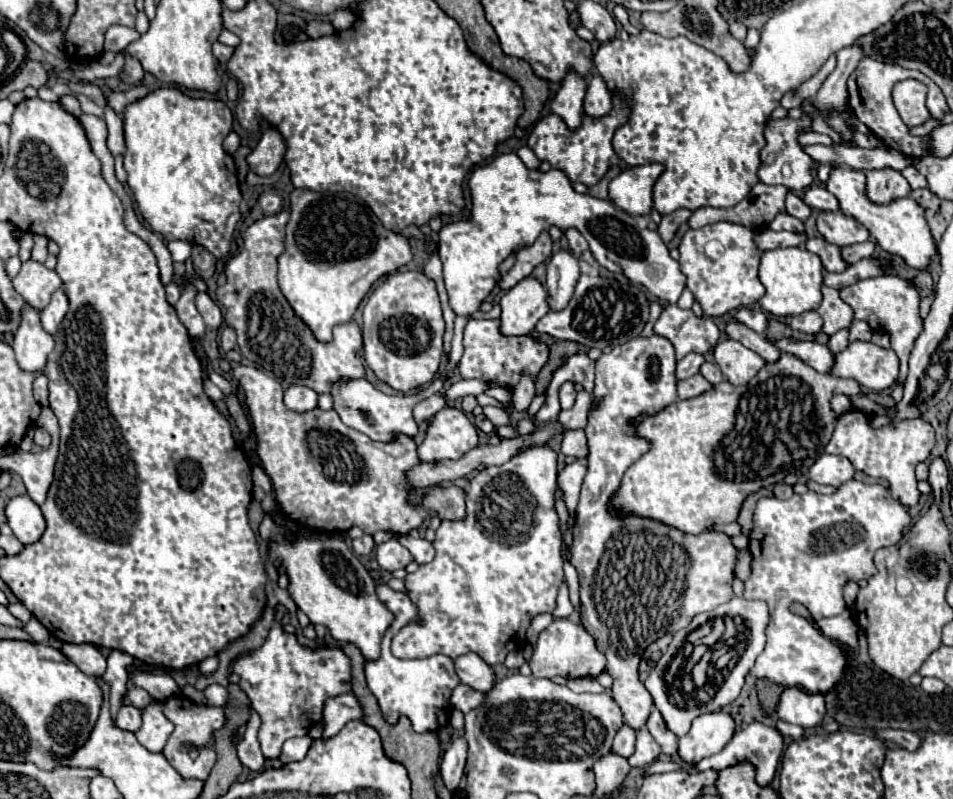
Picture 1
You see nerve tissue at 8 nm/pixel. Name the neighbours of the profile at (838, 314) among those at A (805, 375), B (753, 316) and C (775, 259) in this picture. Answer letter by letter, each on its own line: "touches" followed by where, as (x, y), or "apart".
A: apart
B: apart
C: touches (821, 298)

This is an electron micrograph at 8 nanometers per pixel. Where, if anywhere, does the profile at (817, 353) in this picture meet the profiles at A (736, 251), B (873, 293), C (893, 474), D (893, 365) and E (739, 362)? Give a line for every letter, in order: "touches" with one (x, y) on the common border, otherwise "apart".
A: apart
B: apart
C: apart
D: touches (833, 364)
E: apart

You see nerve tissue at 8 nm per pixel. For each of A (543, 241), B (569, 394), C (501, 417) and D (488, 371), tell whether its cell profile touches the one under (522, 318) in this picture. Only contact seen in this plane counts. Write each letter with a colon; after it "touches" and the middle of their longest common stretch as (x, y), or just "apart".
A: touches (515, 284)
B: apart
C: apart
D: touches (512, 335)

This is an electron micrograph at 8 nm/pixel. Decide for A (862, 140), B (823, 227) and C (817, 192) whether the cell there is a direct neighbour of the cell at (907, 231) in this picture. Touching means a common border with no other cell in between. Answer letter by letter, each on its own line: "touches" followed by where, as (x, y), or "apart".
A: apart
B: touches (857, 221)
C: touches (833, 195)

